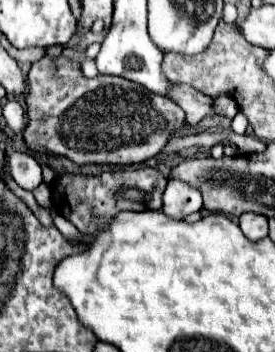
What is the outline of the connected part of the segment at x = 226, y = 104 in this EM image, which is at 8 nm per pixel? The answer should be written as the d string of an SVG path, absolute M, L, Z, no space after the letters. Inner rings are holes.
M221 94L221 96L215 96L215 98L213 98L213 108L217 114L229 119L233 119L239 111L238 104L235 104L233 96L229 96L229 94Z

